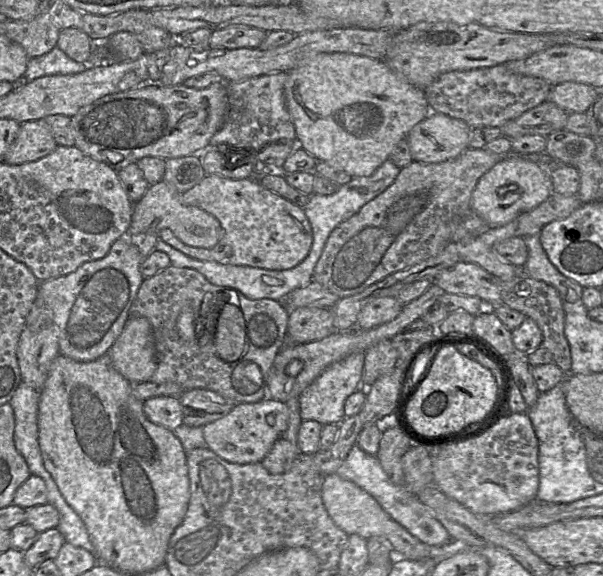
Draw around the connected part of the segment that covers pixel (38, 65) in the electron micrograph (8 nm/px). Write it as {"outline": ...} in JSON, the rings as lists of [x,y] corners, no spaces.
{"outline":[[[54,47],[48,53],[29,58],[24,77],[28,82],[49,75],[68,75],[85,71],[87,62],[76,62],[69,58],[60,48]]]}

